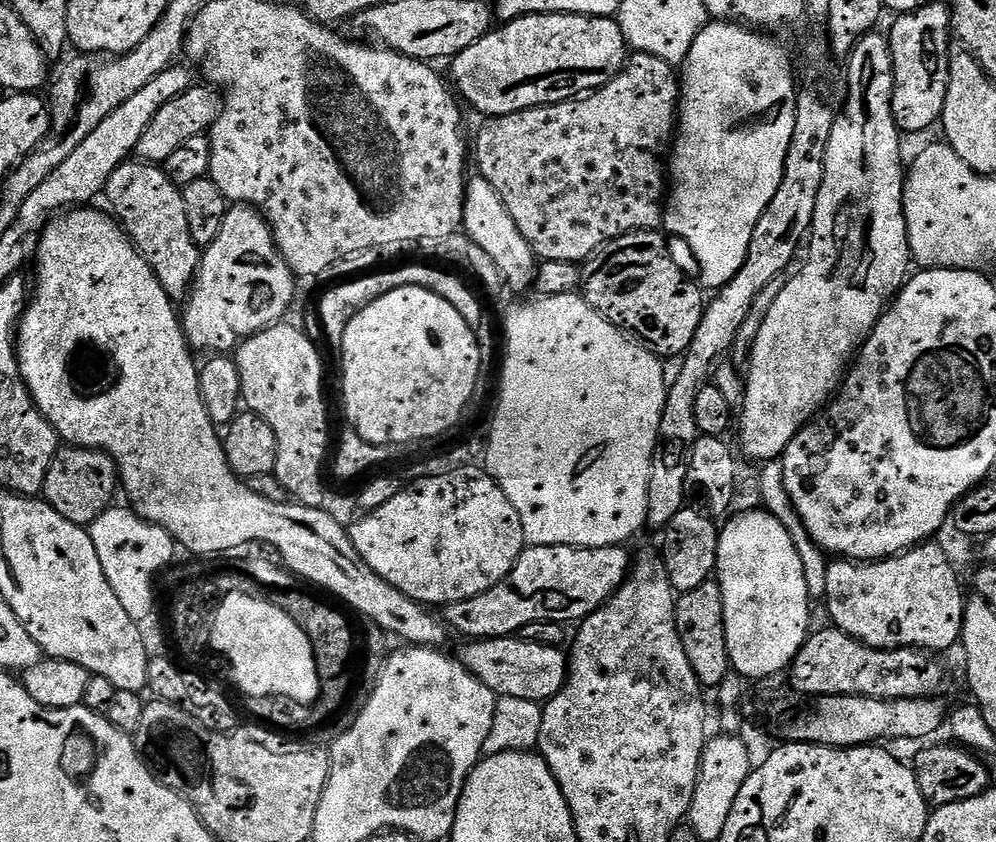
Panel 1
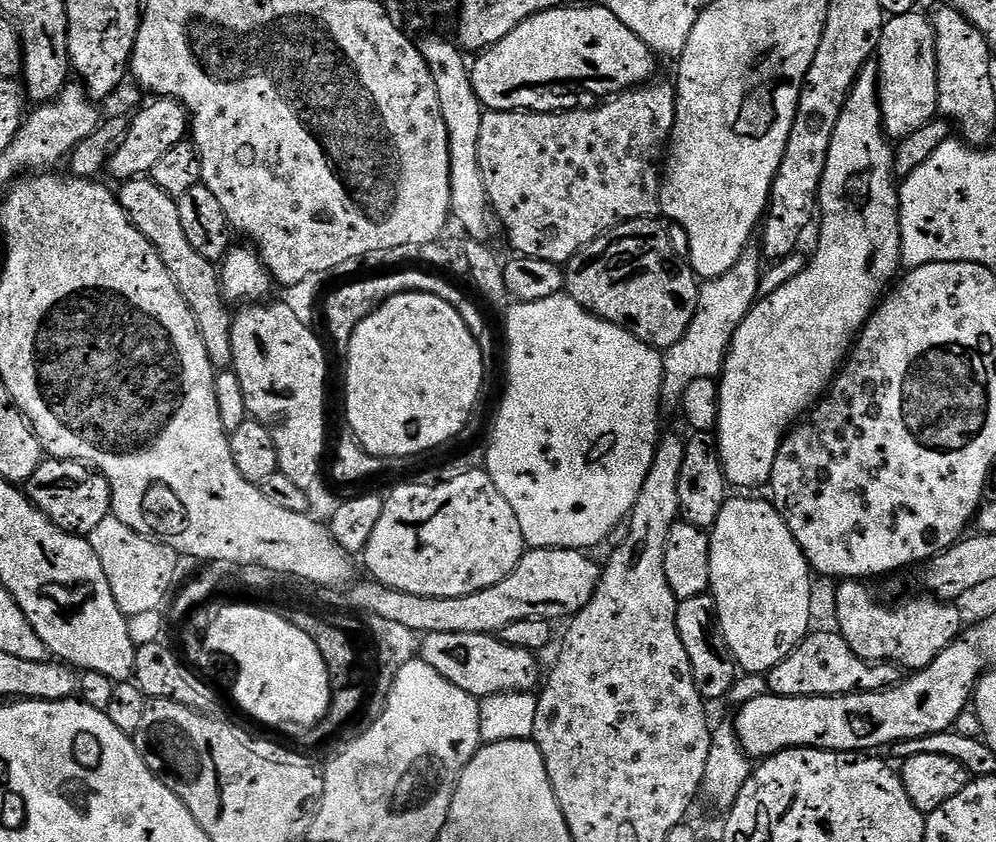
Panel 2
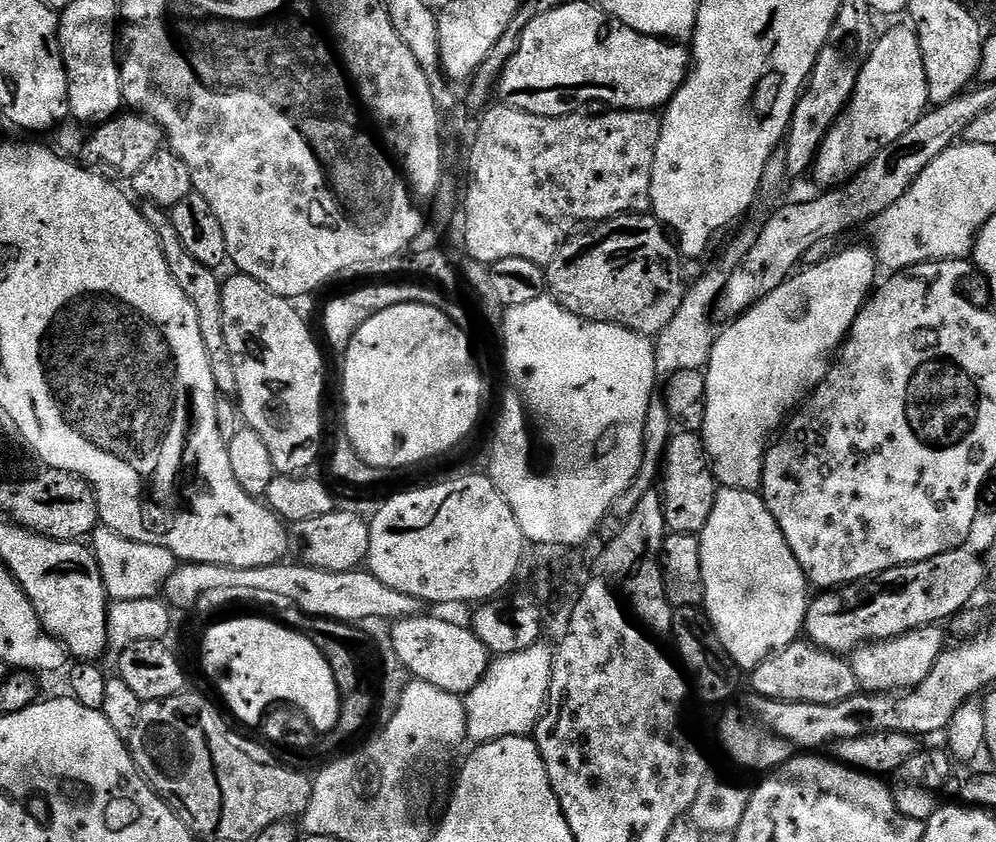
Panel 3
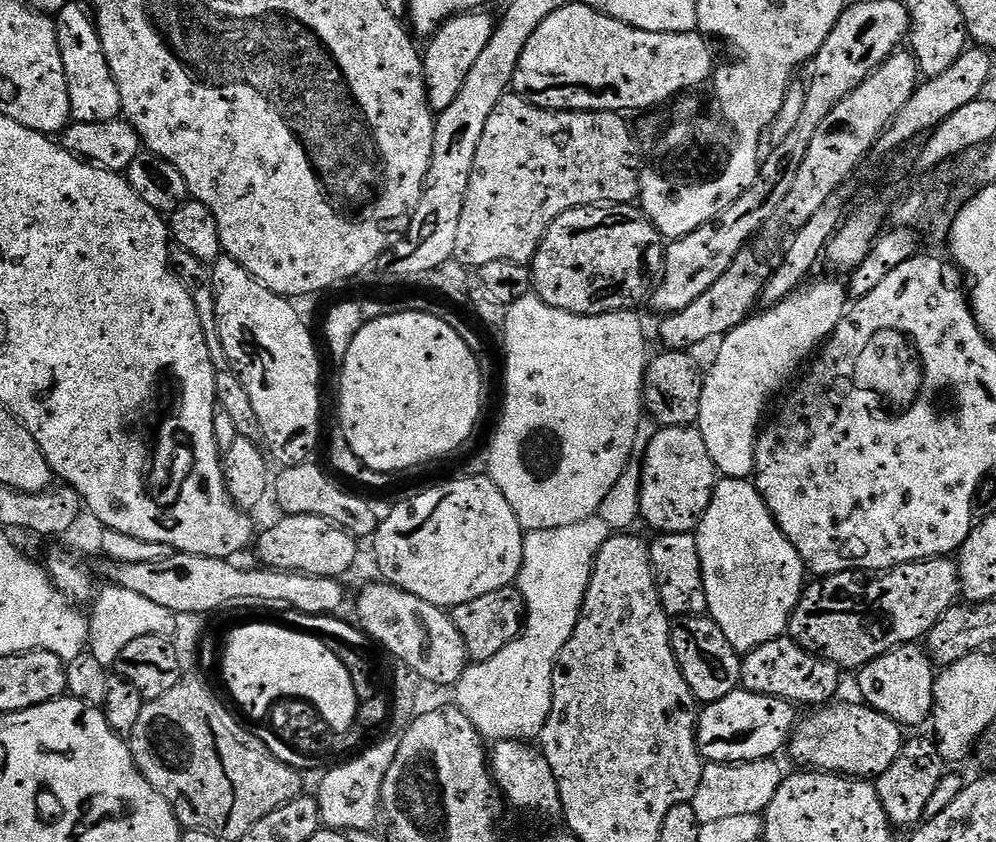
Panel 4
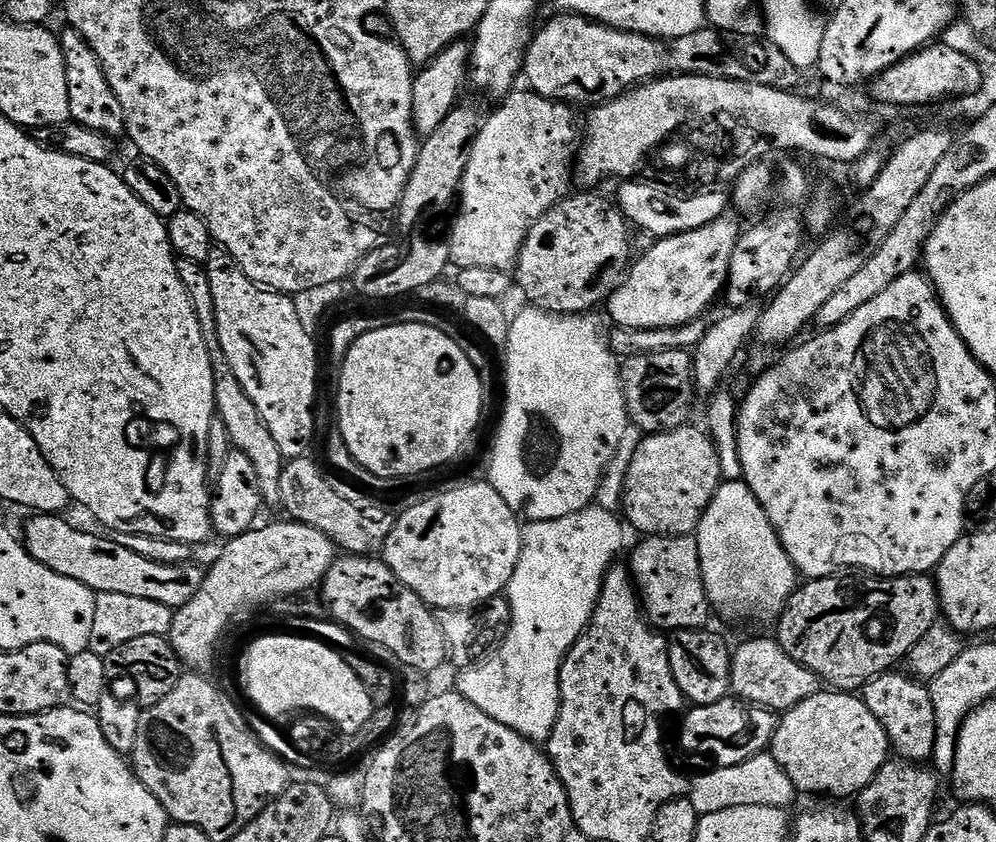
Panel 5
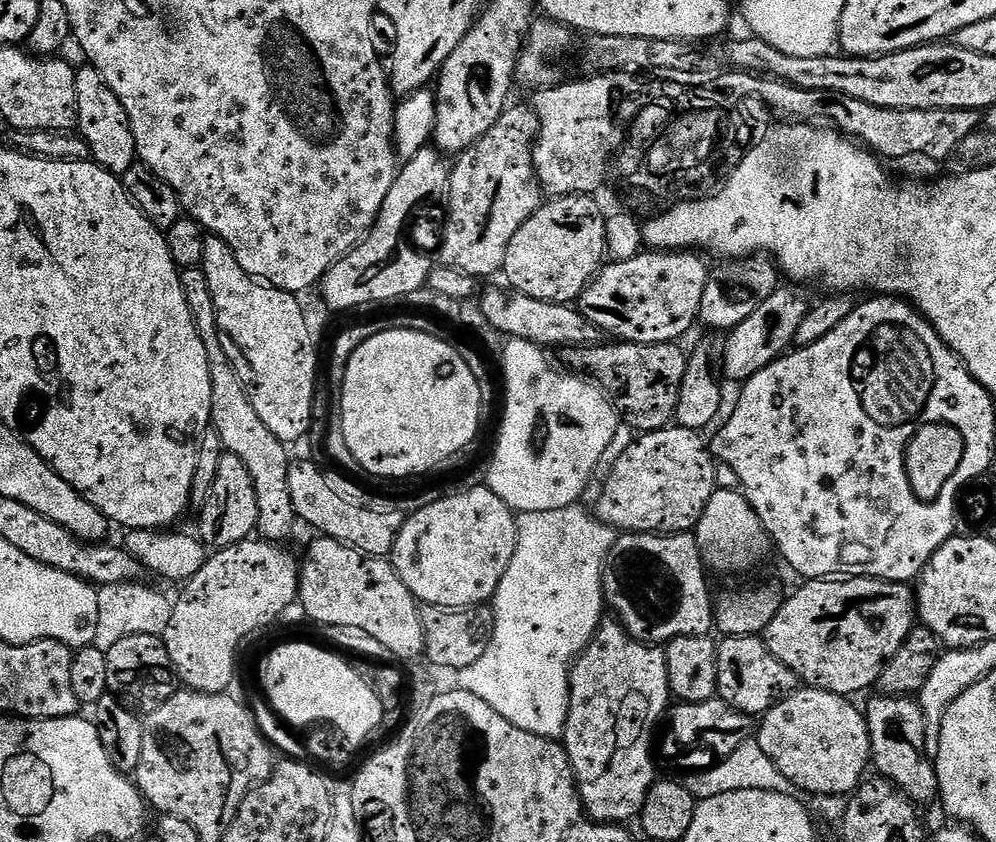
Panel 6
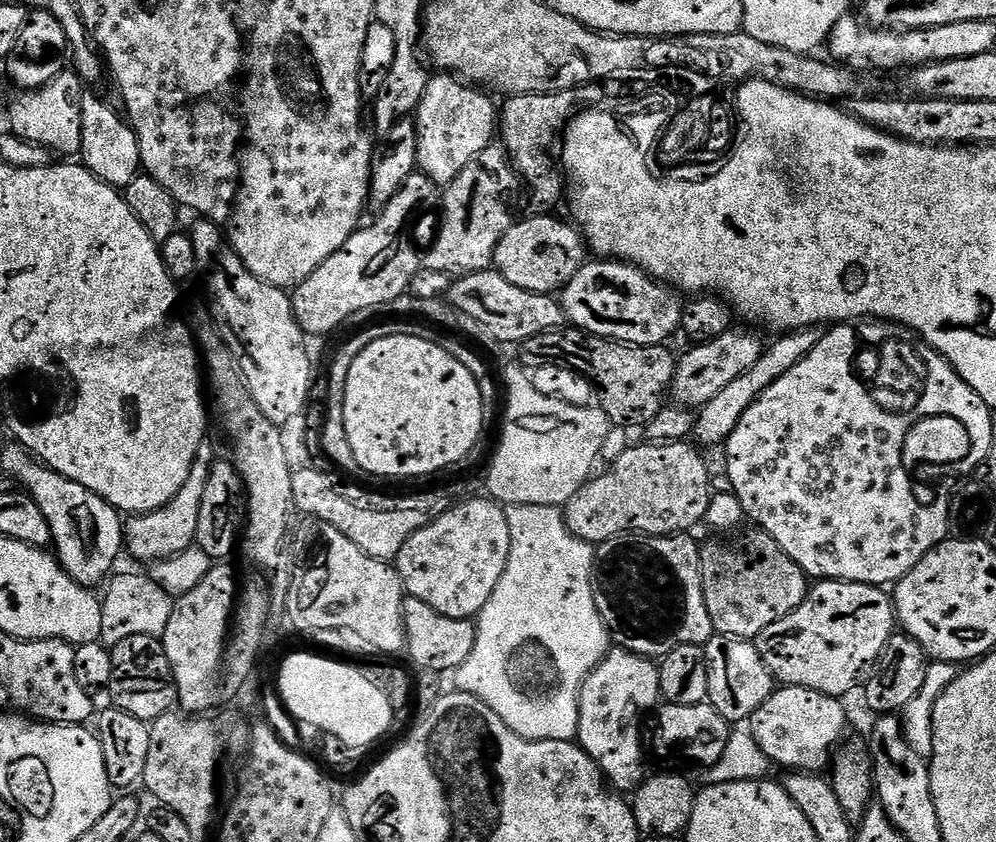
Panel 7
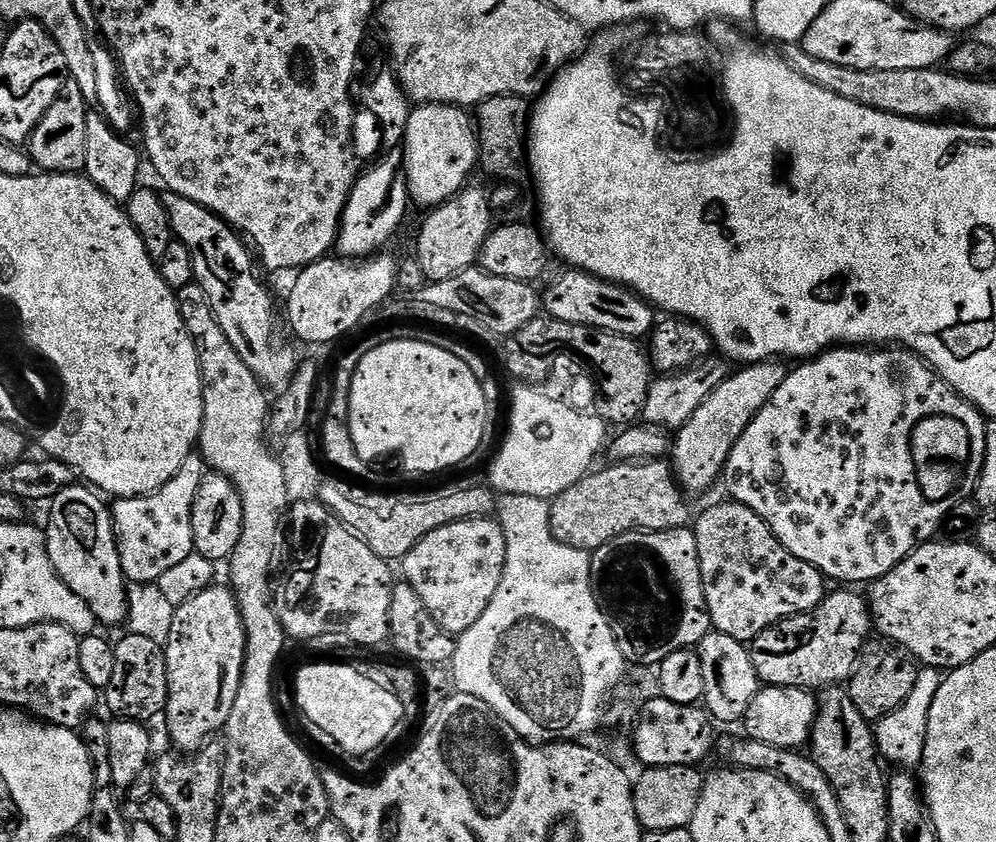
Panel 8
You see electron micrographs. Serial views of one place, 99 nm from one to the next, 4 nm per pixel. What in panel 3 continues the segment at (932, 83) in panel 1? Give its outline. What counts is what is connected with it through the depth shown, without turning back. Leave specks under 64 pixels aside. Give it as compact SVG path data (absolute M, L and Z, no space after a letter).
M907 23L896 24L888 28L884 33L879 33L878 39L873 43L871 52L860 65L860 76L848 99L848 105L844 111L832 123L832 129L826 134L826 138L820 144L816 155L814 173L816 180L824 186L840 186L852 180L857 173L865 167L884 148L890 146L910 130L930 108L928 103L928 78L926 76L926 62L923 61L922 46L915 28Z

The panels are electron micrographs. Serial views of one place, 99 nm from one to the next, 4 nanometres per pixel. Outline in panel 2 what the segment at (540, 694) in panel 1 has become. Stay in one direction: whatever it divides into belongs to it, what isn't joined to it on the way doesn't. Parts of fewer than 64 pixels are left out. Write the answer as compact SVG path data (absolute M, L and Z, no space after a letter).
M427 633L421 639L418 656L434 666L442 678L477 698L496 696L500 692L535 693L542 684L537 653L505 644L496 634Z

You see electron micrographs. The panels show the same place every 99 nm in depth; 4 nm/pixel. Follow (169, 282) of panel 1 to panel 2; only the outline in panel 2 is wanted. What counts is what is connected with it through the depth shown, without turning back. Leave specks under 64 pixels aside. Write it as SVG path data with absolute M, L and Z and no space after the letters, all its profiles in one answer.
M137 178L123 181L118 188L118 199L125 206L140 204L136 208L140 231L152 243L154 250L162 258L166 270L170 270L170 278L178 286L182 298L190 306L194 318L198 322L198 330L202 334L202 342L206 342L206 354L212 359L213 369L228 370L232 366L232 321L233 313L228 313L229 301L224 299L224 288L220 285L220 273L217 265L211 260L202 258L182 230L182 218L178 218L177 197L166 194L151 178Z

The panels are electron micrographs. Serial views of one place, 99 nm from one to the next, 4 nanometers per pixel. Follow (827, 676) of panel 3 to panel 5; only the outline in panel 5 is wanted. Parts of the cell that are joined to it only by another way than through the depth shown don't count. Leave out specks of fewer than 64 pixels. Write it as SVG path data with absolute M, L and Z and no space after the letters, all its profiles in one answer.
M779 639L748 640L745 644L735 645L732 654L732 692L739 699L783 714L798 706L798 702L814 698L814 694L820 691L820 676L814 670L802 666L802 662L794 662L794 658L782 650Z

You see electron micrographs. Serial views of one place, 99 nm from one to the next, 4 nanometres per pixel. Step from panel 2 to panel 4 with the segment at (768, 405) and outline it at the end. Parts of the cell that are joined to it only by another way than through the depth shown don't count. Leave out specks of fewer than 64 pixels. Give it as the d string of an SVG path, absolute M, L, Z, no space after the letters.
M836 280L811 284L793 292L778 306L763 309L759 313L761 316L750 315L719 341L716 361L704 377L698 427L702 442L706 442L706 450L710 450L710 458L721 477L746 480L753 475L756 438L762 431L768 403L776 395L781 395L780 387L801 371L805 361L831 336L844 317L845 285Z

